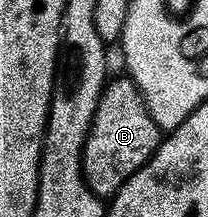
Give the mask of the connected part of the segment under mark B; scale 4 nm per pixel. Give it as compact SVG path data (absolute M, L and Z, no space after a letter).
M129 77L112 78L99 98L87 140L83 146L83 180L97 196L110 197L141 169L159 148L161 132L153 121L137 85Z

